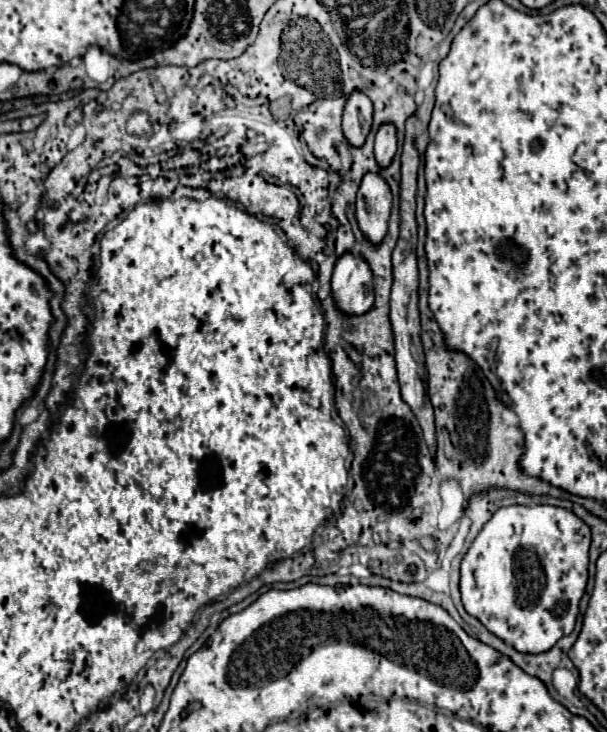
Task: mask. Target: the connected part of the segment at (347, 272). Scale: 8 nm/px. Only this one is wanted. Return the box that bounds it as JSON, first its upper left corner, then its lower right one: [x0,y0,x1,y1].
[331,253,373,313]

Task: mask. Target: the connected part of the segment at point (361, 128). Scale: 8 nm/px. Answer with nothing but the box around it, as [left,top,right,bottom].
[343,93,373,147]

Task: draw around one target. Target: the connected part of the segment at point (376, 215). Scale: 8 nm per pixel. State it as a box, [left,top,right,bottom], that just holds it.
[357,173,391,245]

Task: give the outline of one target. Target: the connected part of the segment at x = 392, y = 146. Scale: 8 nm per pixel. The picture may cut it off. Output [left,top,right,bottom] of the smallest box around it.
[375,125,397,169]

